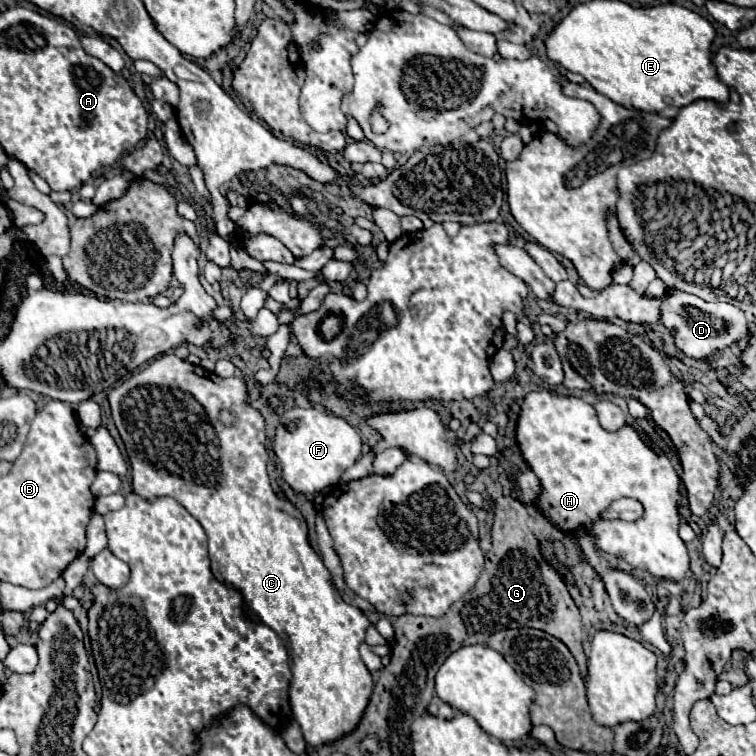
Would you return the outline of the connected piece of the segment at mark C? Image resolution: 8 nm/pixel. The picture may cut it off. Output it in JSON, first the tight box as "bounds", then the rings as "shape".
{"bounds":[107,354,373,748],"shape":[[[163,354],[159,358],[155,358],[149,366],[145,366],[143,370],[139,370],[137,374],[133,374],[129,380],[125,380],[119,388],[111,390],[111,394],[107,396],[109,398],[109,406],[111,406],[111,416],[113,416],[113,422],[125,442],[125,448],[127,448],[127,456],[129,456],[129,462],[131,462],[131,472],[133,472],[133,492],[139,494],[141,498],[147,498],[147,500],[153,500],[157,496],[171,496],[175,498],[179,504],[183,504],[187,508],[187,512],[203,526],[205,534],[207,534],[207,540],[209,540],[209,560],[211,560],[211,572],[213,576],[219,580],[219,582],[231,582],[231,586],[235,590],[241,592],[245,604],[263,620],[263,624],[267,624],[269,628],[273,630],[283,630],[283,634],[287,634],[287,640],[289,640],[288,652],[290,657],[290,669],[292,672],[291,686],[289,686],[289,702],[291,702],[291,712],[293,712],[293,718],[297,720],[297,724],[301,726],[301,732],[307,740],[309,746],[313,748],[319,748],[321,744],[327,744],[327,742],[333,742],[337,738],[341,738],[343,734],[351,732],[367,702],[369,702],[369,696],[371,696],[371,690],[373,690],[373,680],[371,680],[371,674],[367,672],[361,656],[359,656],[359,646],[365,642],[365,630],[371,626],[369,618],[355,606],[349,606],[343,602],[343,598],[337,594],[333,582],[331,582],[331,576],[327,572],[327,568],[323,566],[323,560],[319,558],[319,554],[311,548],[309,544],[309,528],[307,528],[307,522],[301,514],[301,510],[291,502],[287,500],[287,496],[279,496],[273,492],[271,484],[269,484],[269,476],[267,476],[267,462],[269,462],[269,454],[267,454],[267,448],[265,448],[265,442],[267,442],[267,436],[265,436],[265,418],[261,416],[259,410],[255,410],[247,398],[249,398],[249,386],[243,378],[219,378],[217,374],[211,372],[211,378],[207,374],[207,370],[203,370],[201,366],[195,366],[187,360],[181,360],[177,358],[175,354]]]}

